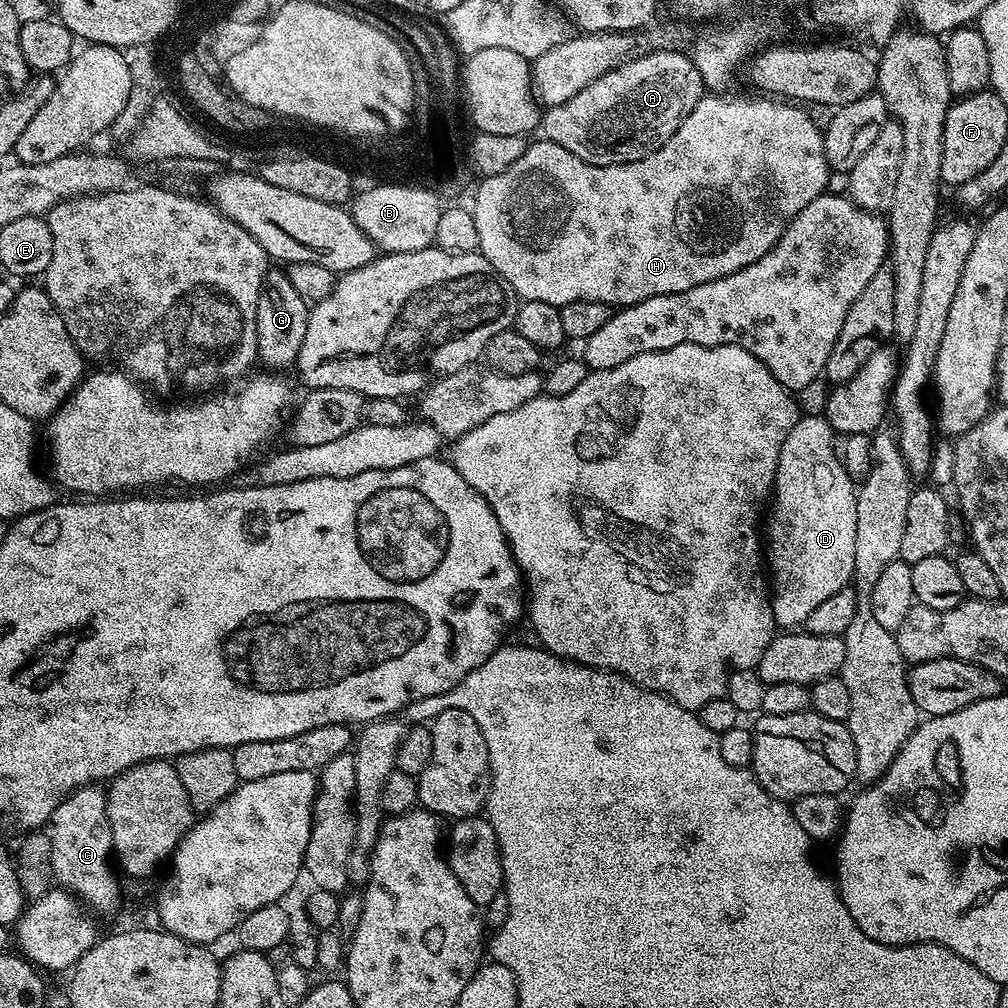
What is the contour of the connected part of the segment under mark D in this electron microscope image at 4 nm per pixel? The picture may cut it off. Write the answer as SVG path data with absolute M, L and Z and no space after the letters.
M804 414L794 430L786 434L786 442L782 442L782 450L778 454L776 482L767 513L766 564L770 569L772 613L777 625L784 630L799 629L825 598L838 594L838 590L849 587L852 582L854 538L858 538L857 485L844 468L837 441L835 444L832 439L834 433L823 415Z

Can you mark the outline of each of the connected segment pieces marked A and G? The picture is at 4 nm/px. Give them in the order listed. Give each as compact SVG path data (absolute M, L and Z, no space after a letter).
M657 50L636 56L614 70L602 74L590 86L578 90L574 98L562 102L558 106L547 109L542 116L543 139L570 150L582 162L590 162L594 166L610 166L634 162L638 158L646 158L654 150L658 150L682 126L686 114L698 106L705 96L702 74L692 65L691 55L684 56L677 50Z
M269 267L264 273L264 284L258 294L256 303L256 354L259 363L265 364L268 370L284 370L295 365L296 355L302 346L302 338L306 338L306 322L310 311L309 301L294 290L287 271Z

